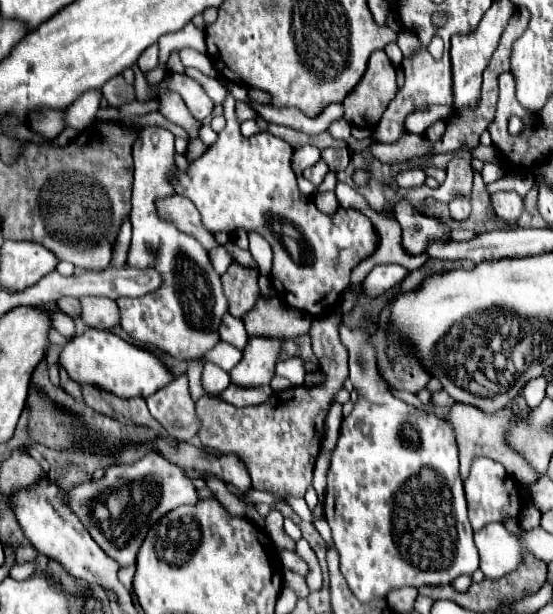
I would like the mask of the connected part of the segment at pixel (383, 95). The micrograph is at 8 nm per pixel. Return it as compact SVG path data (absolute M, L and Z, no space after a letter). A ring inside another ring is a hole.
M375 51L363 79L343 101L345 119L357 127L373 127L393 97L395 67L383 51Z

